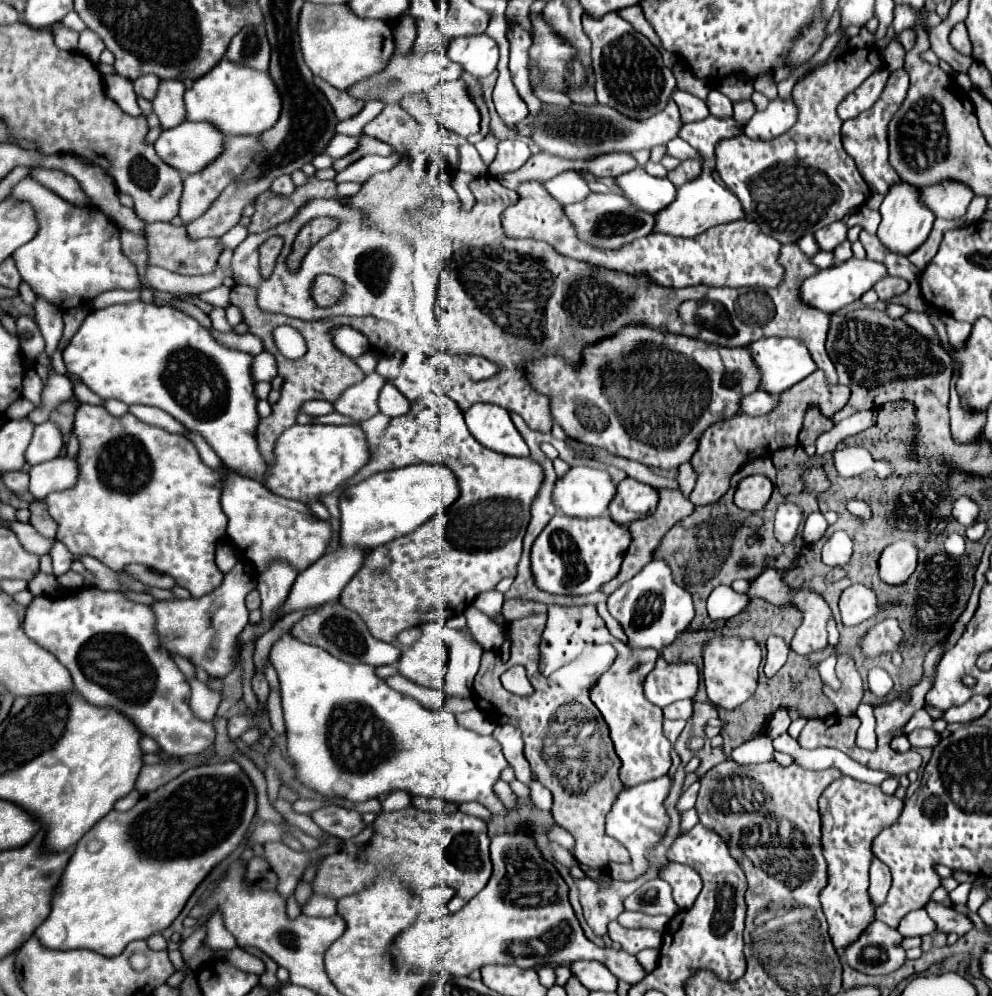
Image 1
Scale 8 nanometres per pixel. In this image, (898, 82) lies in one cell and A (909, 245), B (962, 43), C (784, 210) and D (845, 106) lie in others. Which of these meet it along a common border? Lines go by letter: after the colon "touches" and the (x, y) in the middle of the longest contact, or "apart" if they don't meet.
A: touches (890, 186)
B: apart
C: touches (854, 160)
D: touches (873, 104)

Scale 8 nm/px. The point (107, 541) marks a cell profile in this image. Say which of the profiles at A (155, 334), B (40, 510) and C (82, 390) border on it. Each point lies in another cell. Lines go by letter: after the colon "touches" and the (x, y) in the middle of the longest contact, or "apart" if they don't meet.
A: touches (228, 466)
B: touches (51, 517)
C: touches (91, 404)

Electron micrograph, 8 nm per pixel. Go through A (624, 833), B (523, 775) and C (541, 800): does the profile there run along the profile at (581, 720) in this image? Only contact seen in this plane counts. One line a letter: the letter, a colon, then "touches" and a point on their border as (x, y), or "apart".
A: touches (616, 838)
B: touches (523, 746)
C: touches (548, 790)

